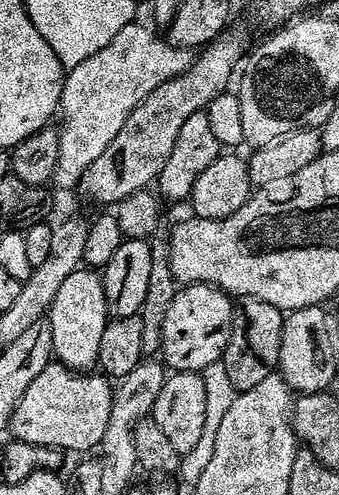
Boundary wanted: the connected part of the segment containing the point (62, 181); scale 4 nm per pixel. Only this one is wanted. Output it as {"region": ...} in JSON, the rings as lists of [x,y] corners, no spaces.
{"region":[[[140,23],[122,26],[102,50],[90,54],[86,62],[78,62],[78,66],[67,69],[58,109],[58,116],[64,121],[58,124],[60,141],[53,185],[64,190],[75,189],[90,162],[114,142],[114,134],[122,130],[122,122],[130,118],[130,110],[134,110],[146,94],[162,86],[162,82],[182,74],[192,65],[193,49],[170,46],[163,35],[155,36]]]}

